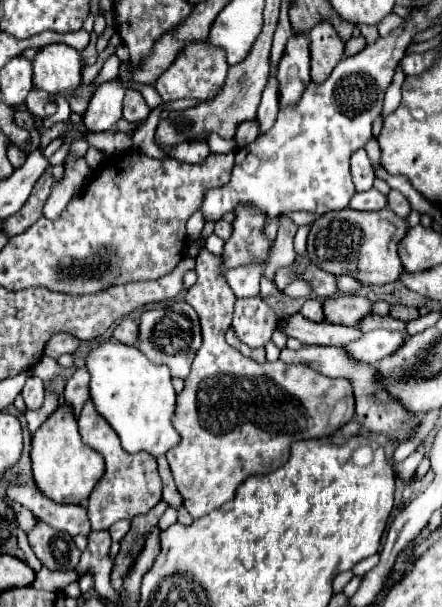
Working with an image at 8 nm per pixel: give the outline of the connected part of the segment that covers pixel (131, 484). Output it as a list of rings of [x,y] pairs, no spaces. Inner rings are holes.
[[[88,400],[78,416],[80,436],[82,440],[98,450],[106,460],[106,472],[100,482],[94,486],[92,494],[88,496],[88,518],[92,530],[104,530],[118,520],[132,520],[136,514],[144,514],[154,508],[162,500],[162,482],[156,470],[156,458],[150,454],[128,454],[120,446],[118,434],[104,422],[104,418],[96,412],[92,400]]]

